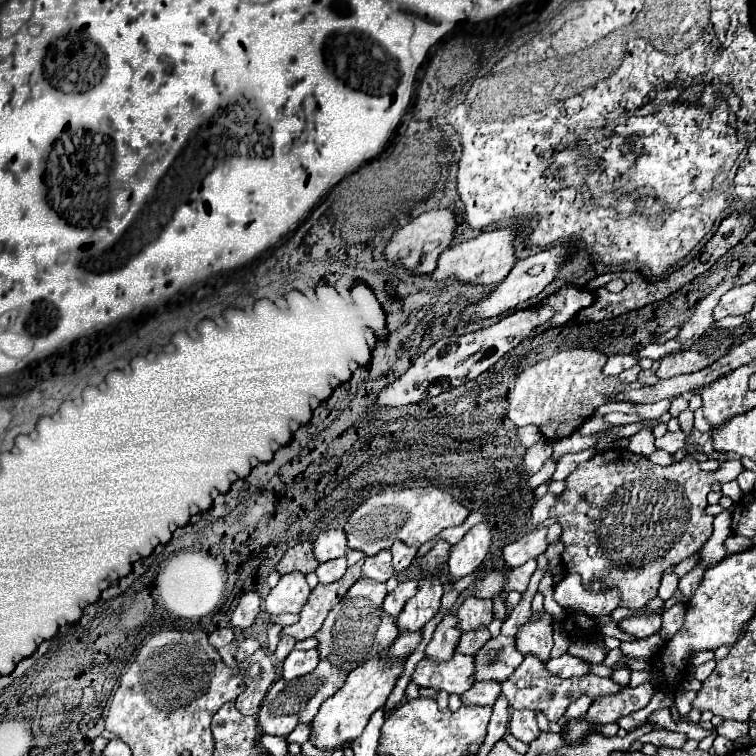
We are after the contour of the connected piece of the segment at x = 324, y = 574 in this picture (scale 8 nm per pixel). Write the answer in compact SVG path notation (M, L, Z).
M337 558L337 560L329 560L329 562L323 562L319 564L319 568L315 570L317 578L321 584L329 584L329 582L335 582L339 580L347 570L347 562L345 558Z

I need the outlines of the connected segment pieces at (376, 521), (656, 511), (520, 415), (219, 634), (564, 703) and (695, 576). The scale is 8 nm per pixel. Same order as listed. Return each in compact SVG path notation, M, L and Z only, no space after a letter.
M427 486L427 488L405 488L405 490L381 490L367 498L347 520L345 534L349 548L361 550L367 556L375 556L381 550L391 548L395 540L401 540L409 546L421 548L431 542L441 530L451 526L461 526L471 514L451 492Z
M693 428L686 437L689 452L681 462L673 462L669 466L657 466L647 456L633 454L627 448L597 452L591 460L581 462L567 476L563 494L557 496L555 506L551 506L549 510L549 516L555 518L563 528L561 542L565 550L561 554L561 562L565 572L581 574L585 586L593 586L597 578L601 578L601 582L605 582L607 586L617 586L617 590L621 592L621 606L627 610L639 610L651 598L655 598L663 570L693 556L695 550L701 550L713 534L713 516L705 514L711 484L731 482L745 470L741 460L725 460L715 472L701 470L699 462L693 458L693 452L699 452L703 444L711 440L713 432L715 428L711 428L709 432Z
M579 348L573 350L573 356L555 356L545 358L531 368L527 368L519 378L515 388L509 392L509 418L517 426L535 424L547 440L559 440L575 432L595 410L605 404L607 396L629 388L619 382L615 376L603 376L603 366L607 356L599 350Z
M219 628L209 634L209 644L215 648L223 648L233 640L233 630L231 628Z
M525 656L525 660L517 666L517 670L509 676L509 680L505 680L501 684L501 692L507 696L509 706L521 710L541 710L549 720L557 722L561 718L561 714L567 710L567 706L579 698L581 694L589 694L591 698L603 696L603 694L613 694L619 690L619 684L615 684L611 678L601 678L601 676L593 676L587 674L585 678L571 678L571 680L561 680L553 674L549 674L549 670L545 668L545 662L541 662L537 656Z
M700 560L699 564L688 574L680 578L678 588L683 592L683 601L688 603L693 594L693 590L697 589L699 586L702 577L704 575L705 566Z

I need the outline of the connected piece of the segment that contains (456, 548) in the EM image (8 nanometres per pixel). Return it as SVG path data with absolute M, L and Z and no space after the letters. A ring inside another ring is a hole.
M487 522L475 524L457 544L451 546L449 554L449 580L459 580L465 574L473 572L485 558L489 546L491 546L493 532L489 530Z

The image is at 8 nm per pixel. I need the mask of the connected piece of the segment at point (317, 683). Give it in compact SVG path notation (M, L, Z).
M321 660L319 666L301 676L301 678L295 678L295 680L277 680L267 696L263 698L261 706L259 706L259 718L257 718L257 724L261 728L263 734L273 734L273 736L287 736L289 732L293 732L293 728L297 724L311 724L321 702L325 702L329 696L333 696L345 682L347 678L347 672L341 674L341 670L337 670L335 666L331 666L327 660Z

